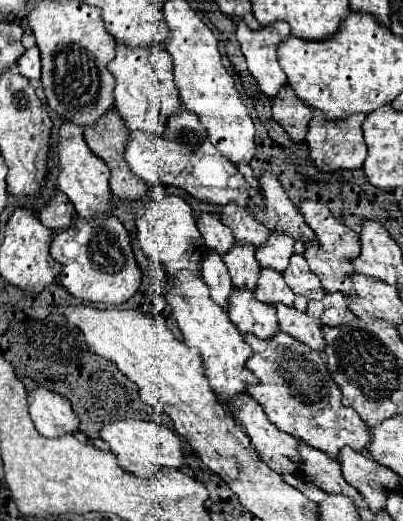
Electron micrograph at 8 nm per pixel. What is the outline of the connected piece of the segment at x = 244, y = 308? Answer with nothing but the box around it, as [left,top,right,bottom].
[228,288,278,338]

